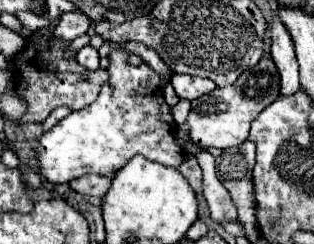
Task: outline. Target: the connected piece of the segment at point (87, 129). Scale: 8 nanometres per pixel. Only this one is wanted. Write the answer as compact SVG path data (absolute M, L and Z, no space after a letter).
M114 50L110 54L110 60L112 60L112 64L108 68L110 78L102 86L96 102L82 108L80 112L68 114L52 130L42 134L40 146L38 146L38 160L40 160L42 176L46 176L50 182L64 184L64 182L70 182L70 180L86 176L86 174L108 176L108 174L116 172L118 168L122 168L134 154L142 154L148 160L162 162L164 166L172 166L172 168L178 168L182 164L186 154L178 146L176 136L174 136L176 122L172 118L172 108L164 102L164 86L168 84L168 76L156 74L146 62L142 62L140 66L130 66L126 62L126 58L128 58L126 52Z

